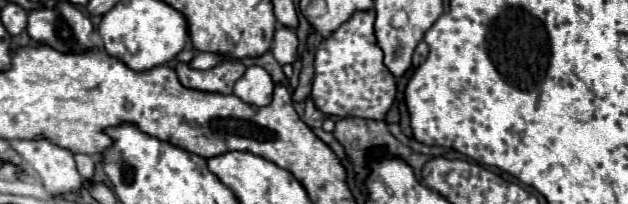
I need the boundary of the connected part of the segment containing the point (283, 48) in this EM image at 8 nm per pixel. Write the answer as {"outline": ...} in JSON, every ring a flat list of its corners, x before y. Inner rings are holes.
{"outline":[[280,25,274,33,274,43,272,43,272,55,276,57,276,61,280,65,292,63,296,59,296,47,298,47,296,33,290,27]]}

